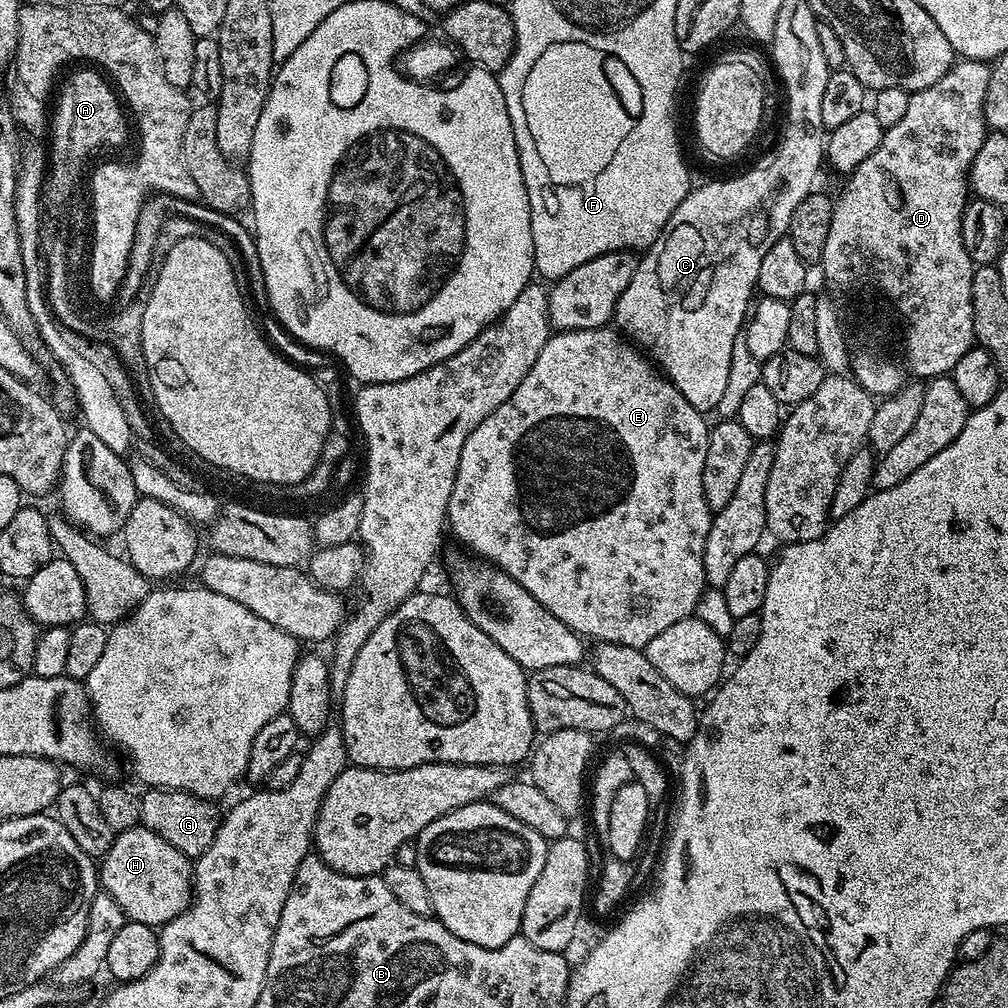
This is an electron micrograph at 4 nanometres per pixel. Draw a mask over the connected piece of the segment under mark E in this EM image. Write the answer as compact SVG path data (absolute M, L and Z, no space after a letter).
M615 327L587 328L577 332L557 331L555 334L549 335L546 346L542 346L542 354L538 354L534 366L530 366L530 374L526 374L526 378L522 378L522 382L518 382L518 390L514 390L514 394L510 394L510 398L506 398L506 402L502 402L502 406L498 406L498 410L494 410L494 414L486 417L472 431L470 438L466 438L466 446L462 446L462 458L458 458L458 474L448 503L447 527L450 529L451 535L452 532L456 535L458 543L465 544L469 548L465 549L473 557L495 564L503 572L510 574L510 578L514 578L514 582L518 582L527 592L534 594L534 598L538 598L538 602L542 602L542 606L546 606L546 610L550 610L550 614L554 614L554 618L566 622L566 626L570 626L580 633L581 637L587 638L589 641L592 639L592 642L616 643L626 647L644 649L655 636L662 634L662 630L674 626L674 622L682 622L682 618L693 615L695 607L698 606L698 600L702 598L706 589L706 570L703 566L702 554L706 546L706 534L710 534L714 513L708 507L706 494L702 494L702 470L706 466L706 446L710 431L709 421L704 420L707 420L705 413L690 406L690 402L686 402L686 398L682 398L679 390L656 367L655 363L637 345L625 339Z

